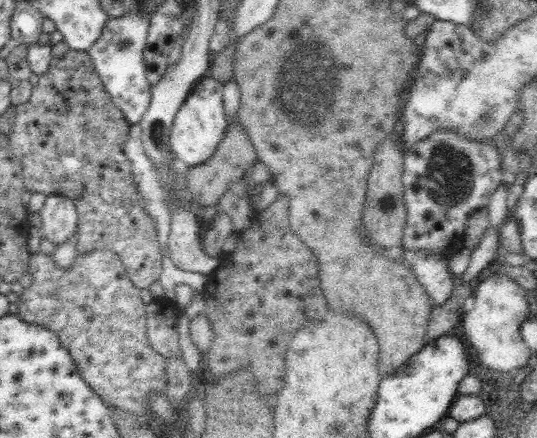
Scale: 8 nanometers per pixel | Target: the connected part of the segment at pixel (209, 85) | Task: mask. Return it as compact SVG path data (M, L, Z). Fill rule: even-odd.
M204 76L195 82L186 102L178 109L169 136L171 149L184 167L204 164L215 153L228 125L222 103L223 81Z

